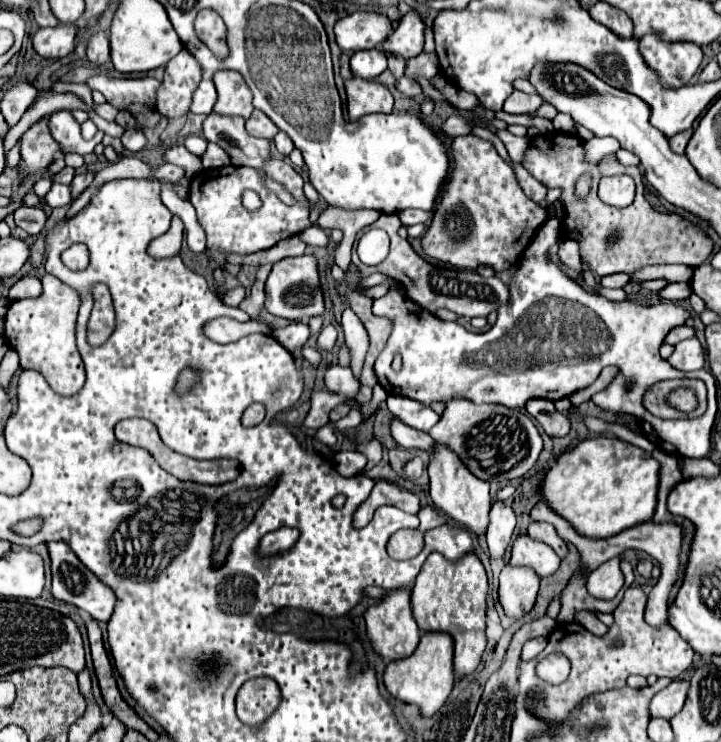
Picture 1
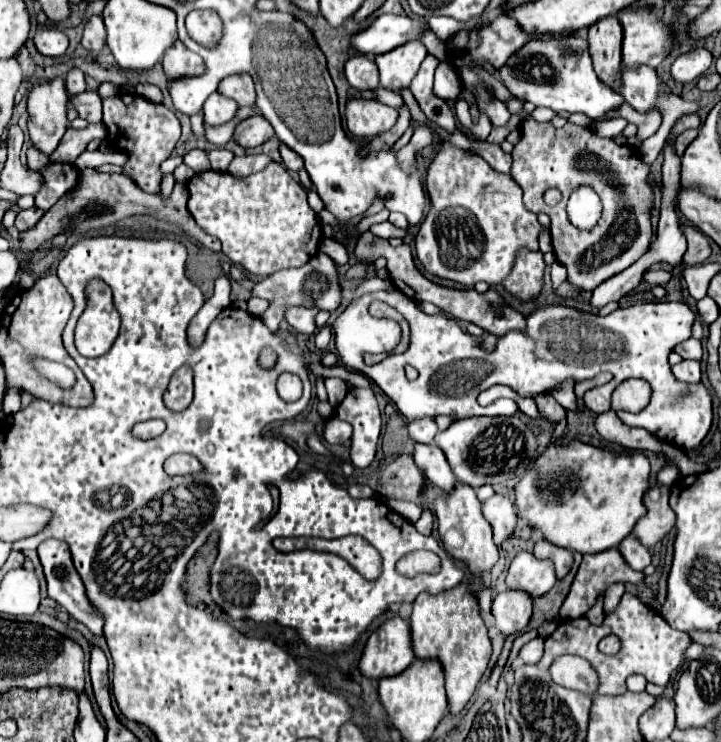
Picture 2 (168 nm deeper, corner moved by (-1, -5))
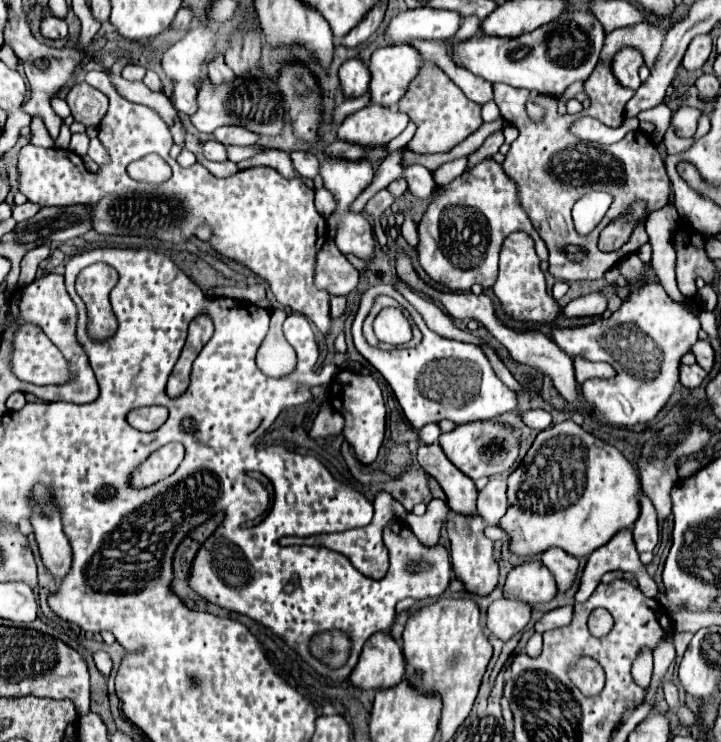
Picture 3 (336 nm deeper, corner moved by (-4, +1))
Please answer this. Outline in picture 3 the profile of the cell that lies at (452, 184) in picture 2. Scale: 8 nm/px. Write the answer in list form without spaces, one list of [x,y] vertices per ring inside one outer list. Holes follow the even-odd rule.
[[[484,158],[480,164],[466,170],[462,176],[454,178],[450,184],[440,186],[438,196],[432,198],[428,210],[424,212],[420,224],[418,224],[418,260],[420,266],[426,270],[426,274],[444,284],[450,290],[470,290],[472,284],[482,284],[484,288],[494,286],[498,276],[498,254],[502,248],[502,242],[512,232],[528,232],[532,234],[536,242],[536,252],[540,260],[548,260],[548,248],[544,240],[538,236],[536,228],[528,220],[528,214],[524,212],[520,204],[520,192],[514,180],[508,180],[502,164],[498,164],[492,158]]]

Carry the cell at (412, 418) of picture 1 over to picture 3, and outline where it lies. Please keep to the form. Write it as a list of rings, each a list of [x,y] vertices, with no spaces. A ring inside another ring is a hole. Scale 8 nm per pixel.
[[[426,424],[424,428],[418,430],[418,436],[424,444],[434,444],[440,436],[440,426],[438,424]]]

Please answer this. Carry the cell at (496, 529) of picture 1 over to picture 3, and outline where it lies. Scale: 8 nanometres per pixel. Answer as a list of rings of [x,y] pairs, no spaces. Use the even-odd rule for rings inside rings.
[[[490,478],[484,490],[478,494],[478,514],[484,518],[488,526],[498,526],[500,518],[508,510],[508,496],[506,496],[506,480],[504,478]]]

